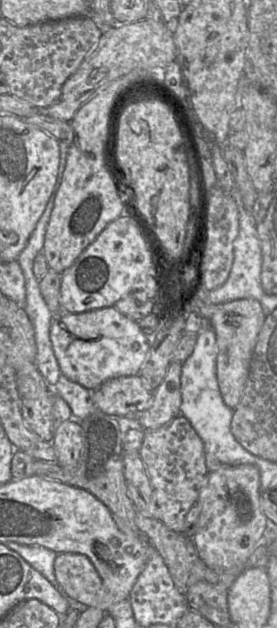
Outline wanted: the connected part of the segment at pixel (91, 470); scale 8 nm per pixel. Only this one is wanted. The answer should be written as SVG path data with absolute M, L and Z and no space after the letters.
M96 409L79 422L82 427L84 445L77 464L63 467L57 462L37 460L34 463L34 475L90 492L109 509L122 532L129 536L143 537L136 525L137 510L129 497L124 477L123 435L119 419Z

